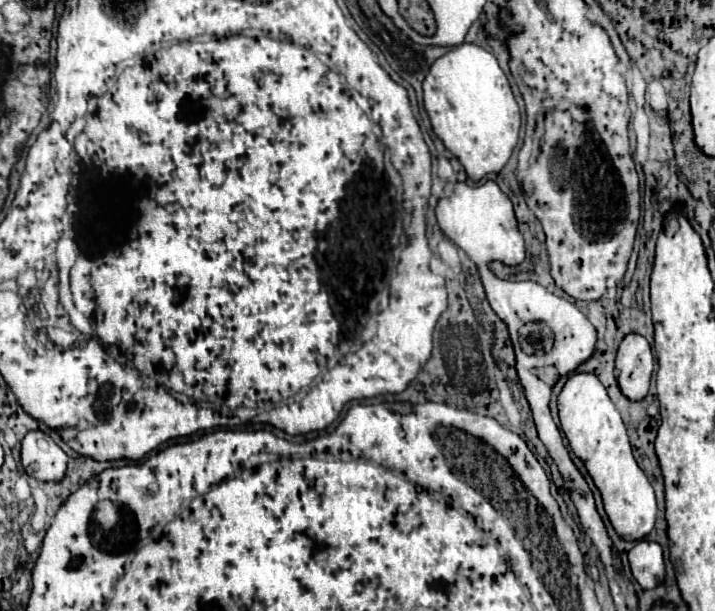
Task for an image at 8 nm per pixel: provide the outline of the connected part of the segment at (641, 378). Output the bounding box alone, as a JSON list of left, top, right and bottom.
[615,335,653,401]

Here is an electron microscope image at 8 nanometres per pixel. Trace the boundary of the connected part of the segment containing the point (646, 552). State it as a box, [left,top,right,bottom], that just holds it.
[629,540,665,589]

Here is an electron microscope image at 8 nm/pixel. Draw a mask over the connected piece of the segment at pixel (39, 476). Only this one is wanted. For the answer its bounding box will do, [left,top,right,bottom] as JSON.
[21,431,67,481]

